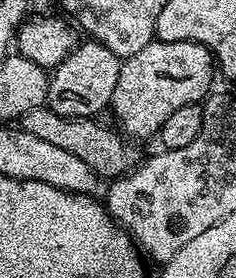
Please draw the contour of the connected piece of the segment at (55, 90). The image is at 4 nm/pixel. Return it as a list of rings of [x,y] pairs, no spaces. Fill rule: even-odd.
[[[86,38],[83,41],[83,44],[81,41],[74,47],[68,58],[64,58],[64,62],[60,62],[57,68],[49,73],[50,85],[46,104],[56,110],[56,114],[94,118],[107,111],[114,99],[116,78],[120,78],[122,60],[99,40]]]

